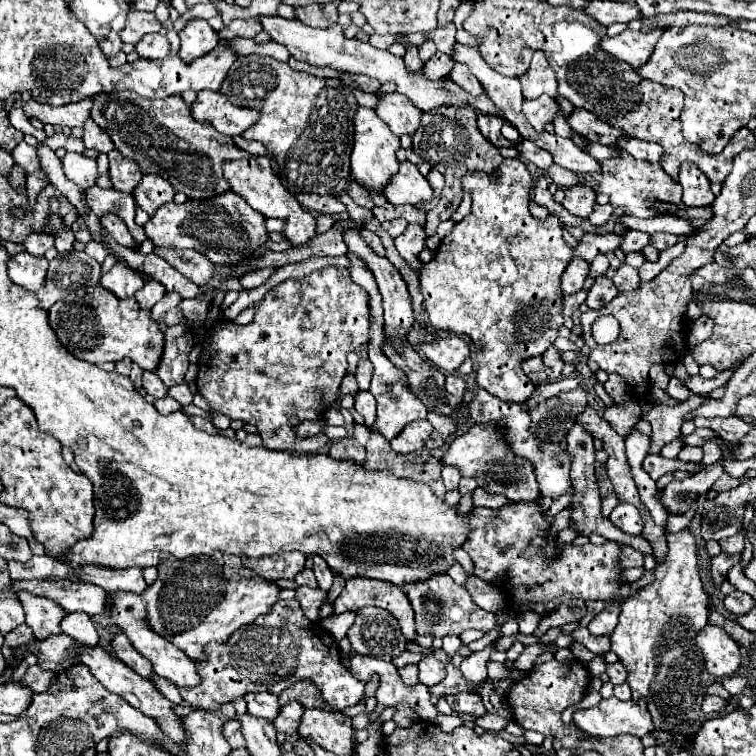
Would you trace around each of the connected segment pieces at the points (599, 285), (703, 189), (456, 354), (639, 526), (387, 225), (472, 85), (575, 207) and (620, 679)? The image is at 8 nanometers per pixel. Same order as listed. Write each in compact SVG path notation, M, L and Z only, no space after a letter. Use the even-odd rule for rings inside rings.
M599 276L599 278L595 280L595 284L591 286L591 290L589 290L587 304L589 304L589 308L599 309L603 304L611 302L617 294L619 294L619 290L615 288L613 280L607 278L607 276Z
M683 164L679 172L679 184L683 186L685 206L709 206L715 196L711 192L711 182L707 176L695 168L695 164Z
M447 336L433 340L431 344L423 344L421 352L427 360L431 360L437 368L453 372L457 370L465 358L469 358L469 344L459 336Z
M617 504L617 508L613 508L609 520L627 534L641 534L641 530L643 530L643 520L639 516L639 510L631 504Z
M397 218L397 220L387 220L387 222L383 222L381 226L395 238L397 234L401 234L401 232L407 228L407 224L409 224L409 222L407 222L405 218Z
M455 64L453 66L453 70L451 70L451 80L455 82L455 84L459 84L465 92L469 92L471 96L483 96L485 94L485 88L481 86L481 82L469 72L469 68L465 66L465 64Z
M577 184L571 188L565 188L565 200L561 202L565 210L569 210L573 216L579 218L589 218L593 208L597 206L597 194L591 186L585 184Z
M615 662L615 664L609 664L607 666L607 674L611 678L611 684L623 684L625 678L627 678L627 670L621 662Z

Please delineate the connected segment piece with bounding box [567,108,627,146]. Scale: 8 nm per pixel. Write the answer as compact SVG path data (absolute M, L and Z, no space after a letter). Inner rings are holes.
M575 108L567 116L567 122L569 122L569 126L575 134L583 136L589 142L599 142L599 144L605 144L605 146L611 146L621 136L627 136L619 128L613 128L613 126L597 120L597 116L593 116L593 112L587 112L583 108Z

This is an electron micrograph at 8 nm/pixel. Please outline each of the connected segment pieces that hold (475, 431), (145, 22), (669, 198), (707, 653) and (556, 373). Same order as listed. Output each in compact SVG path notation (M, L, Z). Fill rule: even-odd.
M477 424L449 444L447 454L441 458L441 466L455 466L463 478L475 478L487 492L503 494L511 500L535 500L539 494L533 466L527 460L513 456L497 432L491 434L487 428L477 428Z
M129 10L125 28L121 30L121 40L129 44L137 44L145 34L157 32L161 28L159 20L155 18L155 12L139 12L139 10Z
M611 146L615 152L619 152L613 158L601 160L601 174L589 174L585 178L595 180L597 182L597 192L603 192L611 198L613 208L625 208L629 214L639 216L639 218L649 218L655 216L653 210L649 210L645 206L647 198L655 198L661 202L669 202L669 204L677 204L679 208L685 208L681 204L681 186L671 180L659 162L645 162L645 160L633 160L633 156L629 152L625 152L619 146Z
M707 624L705 628L701 628L695 636L695 646L703 652L705 668L709 670L709 674L717 678L733 674L741 664L739 646L719 626Z
M549 348L545 354L543 354L543 364L545 364L545 372L549 376L551 382L559 380L561 378L561 370L563 370L563 358L561 358L561 352L557 348Z

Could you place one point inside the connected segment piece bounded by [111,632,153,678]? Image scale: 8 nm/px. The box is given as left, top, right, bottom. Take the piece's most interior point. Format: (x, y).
(123, 649)

